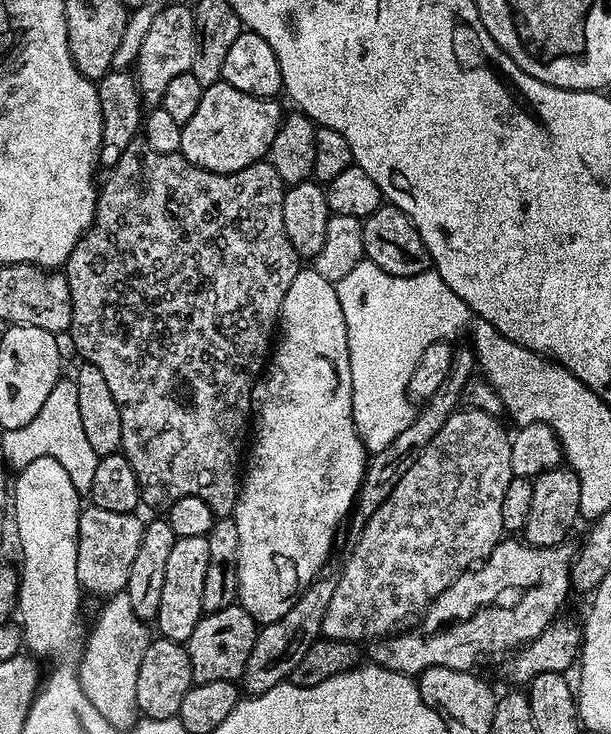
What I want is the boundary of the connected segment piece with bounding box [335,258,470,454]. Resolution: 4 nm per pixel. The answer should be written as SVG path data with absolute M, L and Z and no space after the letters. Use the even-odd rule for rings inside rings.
M367 258L361 260L358 266L354 266L354 270L350 270L350 274L346 274L346 278L335 285L338 306L342 306L349 333L352 421L364 444L365 453L375 454L386 450L386 446L390 446L390 442L394 442L394 438L398 438L398 434L402 434L402 430L414 422L418 408L410 402L408 373L414 370L418 358L422 358L422 350L434 342L452 338L448 336L454 335L467 322L470 309L434 270L426 272L424 276L395 276L386 274L386 270Z

